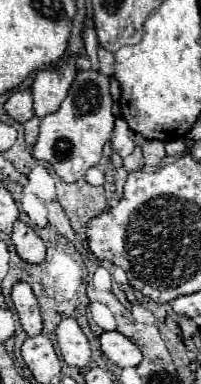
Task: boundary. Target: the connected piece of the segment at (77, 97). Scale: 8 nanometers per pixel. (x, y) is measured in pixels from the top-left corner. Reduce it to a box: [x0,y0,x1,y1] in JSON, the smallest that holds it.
[33,70,115,182]

